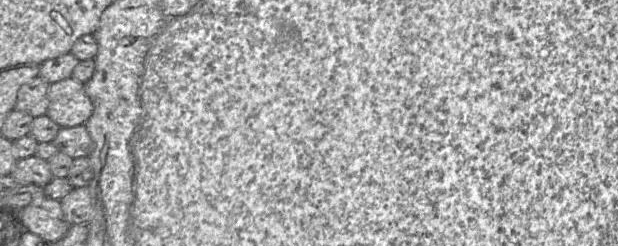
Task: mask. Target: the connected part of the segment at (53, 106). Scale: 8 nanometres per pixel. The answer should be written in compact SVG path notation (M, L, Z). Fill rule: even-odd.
M69 77L50 84L46 115L60 128L84 125L92 112L93 104L84 83Z

